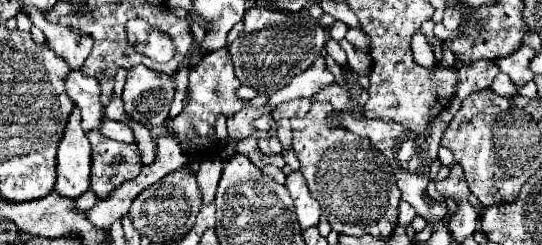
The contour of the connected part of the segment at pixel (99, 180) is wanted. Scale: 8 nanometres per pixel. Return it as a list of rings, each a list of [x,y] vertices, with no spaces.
[[[96,129],[88,133],[88,139],[90,139],[90,145],[92,145],[92,175],[90,175],[92,190],[87,190],[84,195],[74,200],[76,207],[81,211],[90,210],[100,199],[108,199],[116,187],[134,179],[140,173],[140,169],[144,167],[136,143],[116,143],[114,139],[104,137]]]

